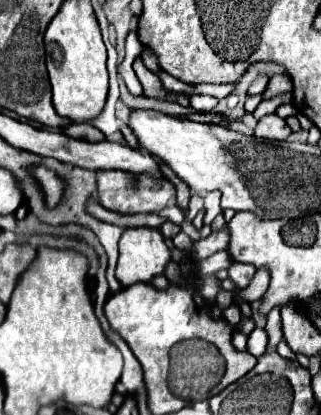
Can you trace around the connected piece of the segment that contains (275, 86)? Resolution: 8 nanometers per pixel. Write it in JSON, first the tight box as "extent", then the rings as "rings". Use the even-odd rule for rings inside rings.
{"extent":[264,75,292,99],"rings":[[[274,75],[268,83],[268,89],[264,91],[264,99],[270,99],[278,93],[286,93],[286,91],[292,91],[292,81],[286,77],[286,75]]]}

